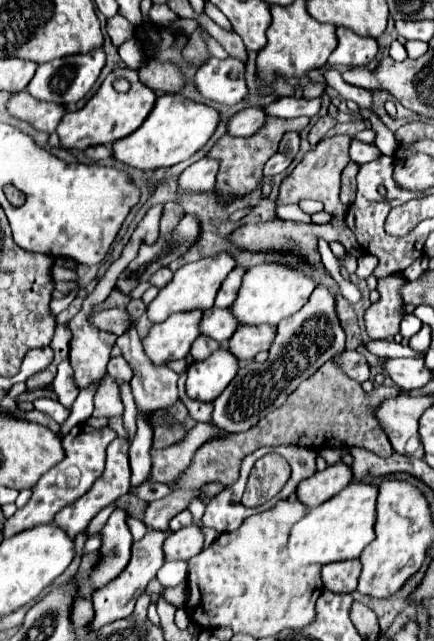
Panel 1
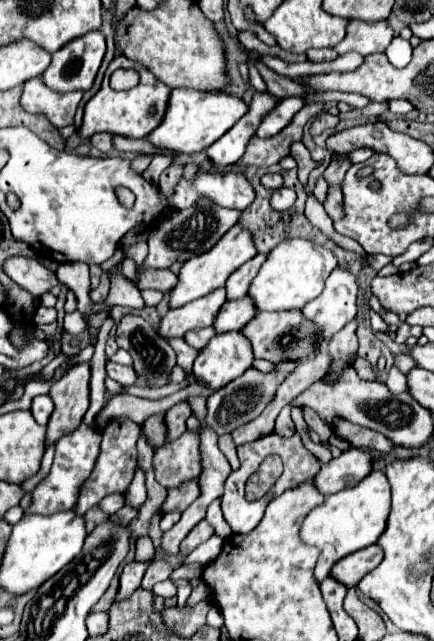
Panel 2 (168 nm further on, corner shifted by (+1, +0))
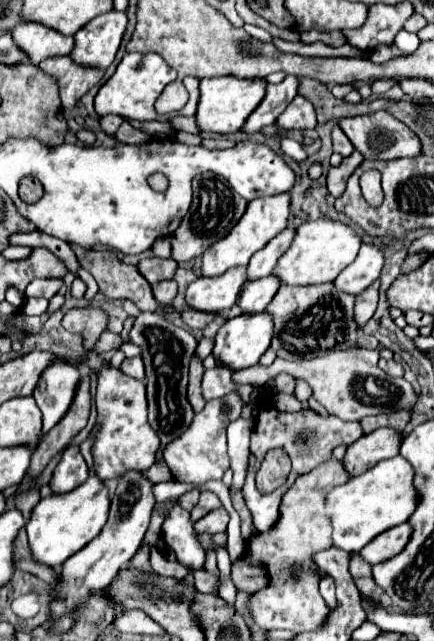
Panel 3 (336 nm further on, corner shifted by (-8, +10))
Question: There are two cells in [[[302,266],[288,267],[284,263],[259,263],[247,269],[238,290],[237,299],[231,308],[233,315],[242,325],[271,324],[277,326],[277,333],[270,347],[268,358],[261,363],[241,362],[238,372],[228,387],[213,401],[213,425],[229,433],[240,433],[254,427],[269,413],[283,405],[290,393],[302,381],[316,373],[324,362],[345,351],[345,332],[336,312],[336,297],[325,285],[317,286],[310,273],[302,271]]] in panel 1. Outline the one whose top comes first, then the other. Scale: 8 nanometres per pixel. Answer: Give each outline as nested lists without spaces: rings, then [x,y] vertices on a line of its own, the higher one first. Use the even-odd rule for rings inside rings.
[[[271,262],[259,263],[247,269],[237,299],[231,306],[238,322],[242,325],[260,326],[268,323],[277,326],[280,321],[300,311],[317,289],[316,281],[308,271],[306,275],[302,268],[304,267],[288,267],[284,263]]]
[[[325,285],[317,286],[307,305],[280,321],[268,358],[261,363],[241,362],[228,387],[213,401],[213,425],[229,433],[254,427],[283,405],[302,381],[316,373],[324,362],[345,351],[345,332],[336,312],[336,297]]]

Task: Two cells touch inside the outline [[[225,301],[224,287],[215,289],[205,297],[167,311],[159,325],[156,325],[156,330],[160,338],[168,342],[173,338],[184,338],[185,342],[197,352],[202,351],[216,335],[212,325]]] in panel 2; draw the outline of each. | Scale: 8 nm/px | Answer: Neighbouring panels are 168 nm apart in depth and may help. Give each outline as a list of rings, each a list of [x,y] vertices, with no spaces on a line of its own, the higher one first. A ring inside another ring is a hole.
[[[224,287],[215,289],[205,297],[167,311],[159,325],[156,325],[156,330],[160,338],[170,342],[173,338],[185,338],[189,331],[212,327],[215,316],[225,301]]]
[[[205,327],[187,332],[184,339],[188,345],[198,352],[202,351],[203,347],[208,345],[208,343],[210,343],[210,339],[215,337],[215,335],[216,331],[214,327]]]

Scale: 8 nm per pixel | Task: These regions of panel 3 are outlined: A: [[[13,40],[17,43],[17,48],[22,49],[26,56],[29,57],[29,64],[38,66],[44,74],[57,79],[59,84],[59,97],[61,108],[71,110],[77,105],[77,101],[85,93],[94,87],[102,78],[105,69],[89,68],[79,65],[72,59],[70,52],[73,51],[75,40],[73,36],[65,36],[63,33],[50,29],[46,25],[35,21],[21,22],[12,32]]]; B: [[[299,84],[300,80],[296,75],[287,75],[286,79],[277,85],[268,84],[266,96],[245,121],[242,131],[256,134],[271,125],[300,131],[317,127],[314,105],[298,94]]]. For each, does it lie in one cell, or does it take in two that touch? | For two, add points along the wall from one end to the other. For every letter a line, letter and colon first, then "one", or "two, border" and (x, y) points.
A: two, border (69, 54), (48, 56), (36, 65)
B: two, border (298, 95), (277, 117), (275, 124)

